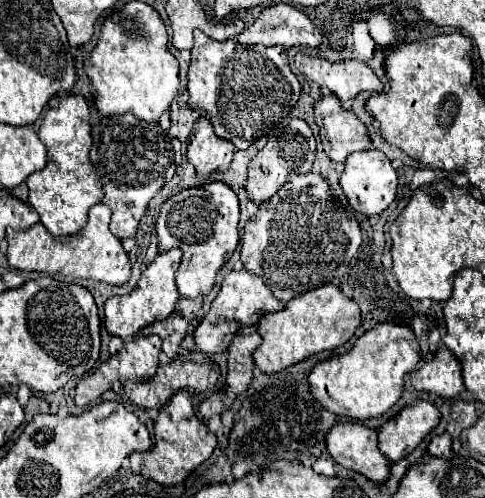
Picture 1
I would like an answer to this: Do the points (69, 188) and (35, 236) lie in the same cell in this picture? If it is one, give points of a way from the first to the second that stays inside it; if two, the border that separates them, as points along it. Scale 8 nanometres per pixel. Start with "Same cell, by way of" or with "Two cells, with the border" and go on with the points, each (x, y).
Two cells, with the border (40, 221), (53, 236), (73, 235), (80, 232), (87, 225), (89, 210), (95, 204), (102, 201)

